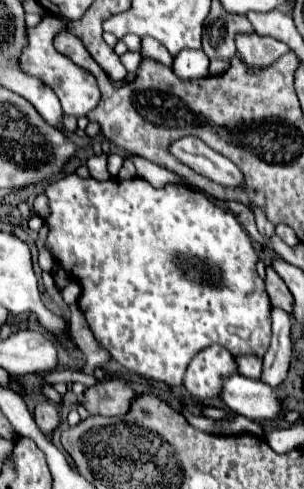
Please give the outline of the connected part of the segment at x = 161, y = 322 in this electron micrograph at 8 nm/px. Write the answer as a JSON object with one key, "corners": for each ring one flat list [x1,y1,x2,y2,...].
{"corners":[[69,173,65,177,55,179,47,189,45,195,49,197,51,215,45,219,49,223,49,237,47,243,59,261,59,265,67,271,67,275,81,281,81,297,79,297,79,309,83,311,95,339,111,353,115,361,119,361,127,371,143,375,151,381,165,383,169,387,181,387,185,371,189,367,189,361,205,347,209,345,221,345,231,355,261,355,267,351,269,339,271,339,271,309,269,309,269,295,265,291,263,279,257,275,257,253,251,245,251,239,247,231,241,227,237,217,233,213,227,213,223,207,209,201,209,195,185,185,185,183,169,183,165,187,153,187,145,179,109,179,109,181,95,181,93,177,83,179,77,173]]}

